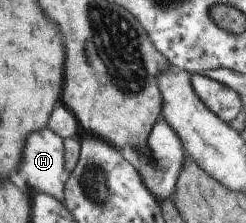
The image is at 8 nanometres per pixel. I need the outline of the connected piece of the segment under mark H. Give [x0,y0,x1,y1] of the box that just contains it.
[20,127,66,204]

